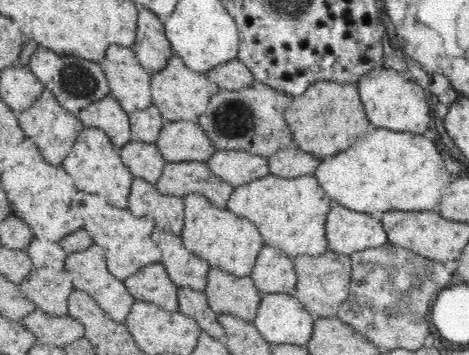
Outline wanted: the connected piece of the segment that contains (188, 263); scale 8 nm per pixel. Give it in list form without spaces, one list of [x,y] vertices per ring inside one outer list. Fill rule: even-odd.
[[[155,225],[152,239],[161,250],[160,262],[166,267],[168,278],[179,288],[204,291],[209,264],[184,247],[179,236],[162,226]]]

